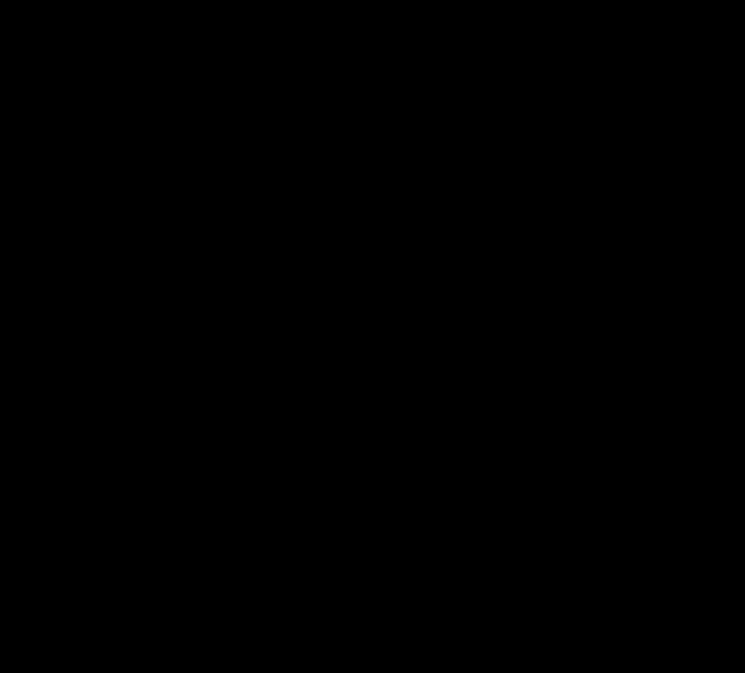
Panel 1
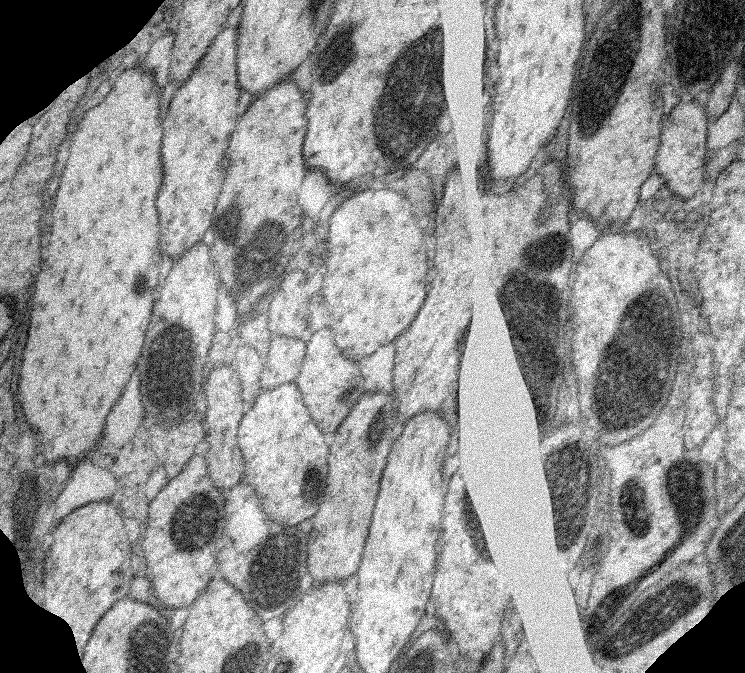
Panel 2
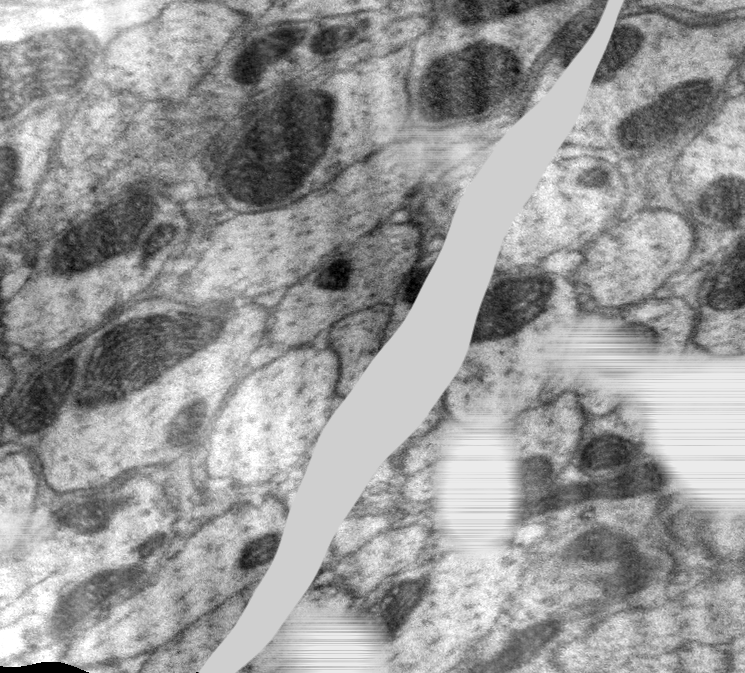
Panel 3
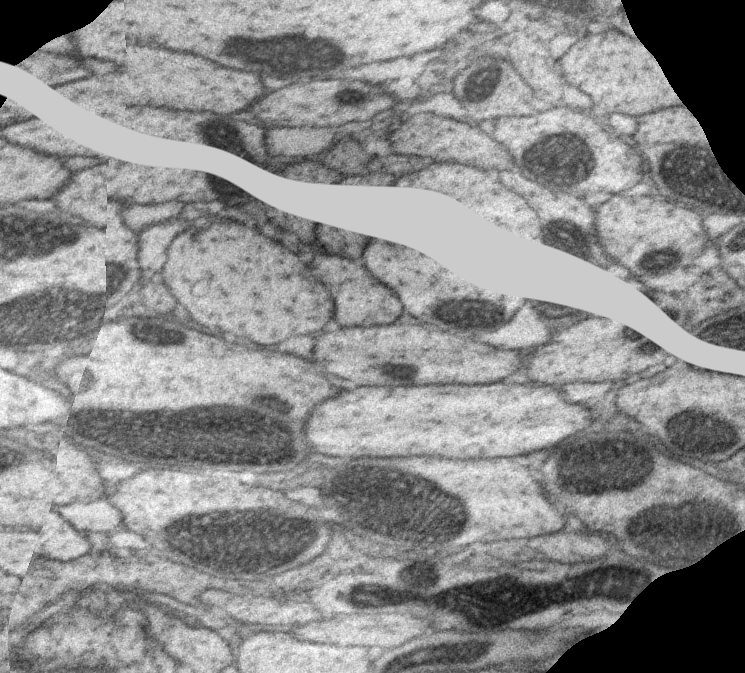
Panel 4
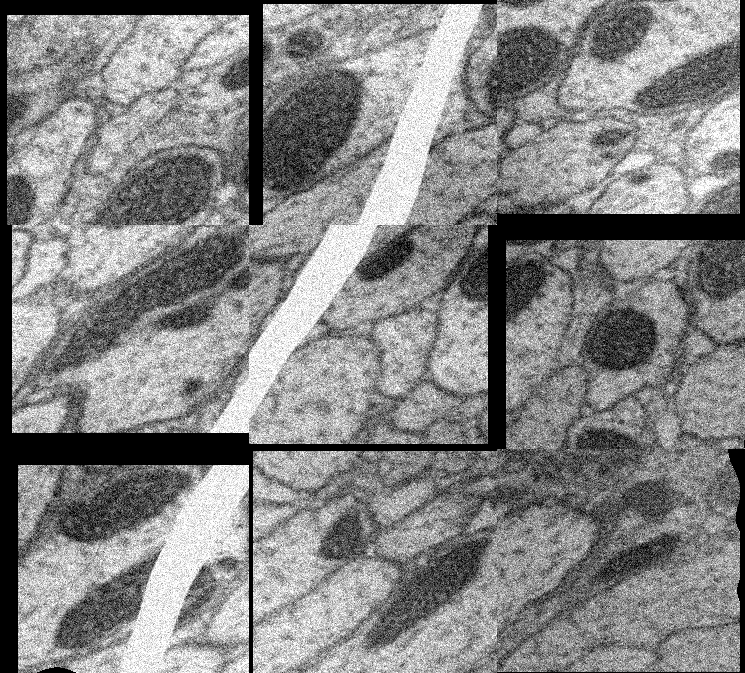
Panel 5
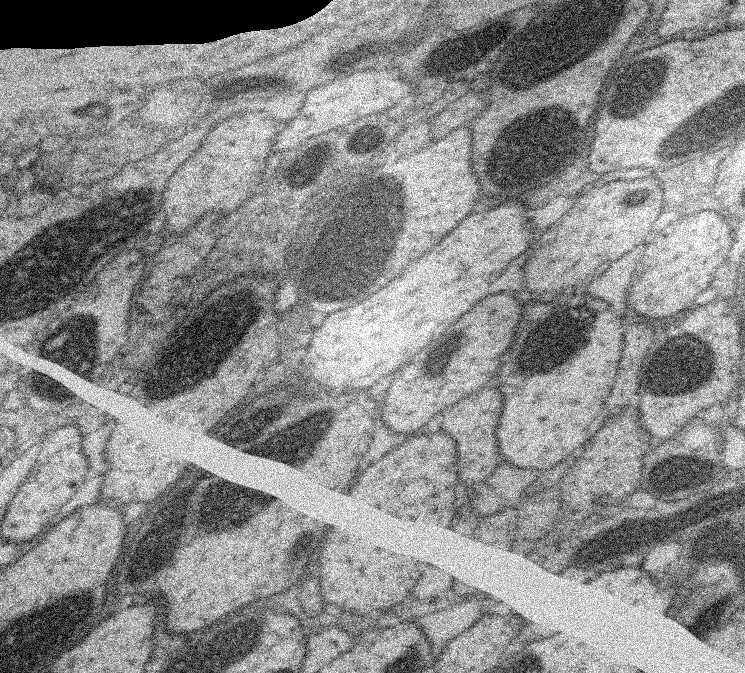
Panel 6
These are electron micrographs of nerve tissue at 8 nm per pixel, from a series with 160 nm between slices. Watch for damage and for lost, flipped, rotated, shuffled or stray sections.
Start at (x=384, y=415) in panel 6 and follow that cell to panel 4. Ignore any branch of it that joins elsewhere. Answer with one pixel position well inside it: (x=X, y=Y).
(x=400, y=353)

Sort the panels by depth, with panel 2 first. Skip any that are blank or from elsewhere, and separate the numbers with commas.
2, 4, 5, 6, 3

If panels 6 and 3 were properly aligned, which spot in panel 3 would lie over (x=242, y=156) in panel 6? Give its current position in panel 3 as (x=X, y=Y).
(x=192, y=32)

